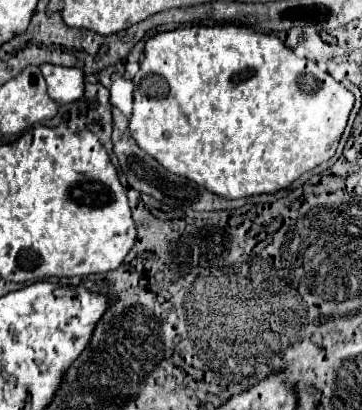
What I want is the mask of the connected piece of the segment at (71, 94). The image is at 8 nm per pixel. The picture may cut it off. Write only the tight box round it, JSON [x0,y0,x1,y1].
[41,65,85,103]

